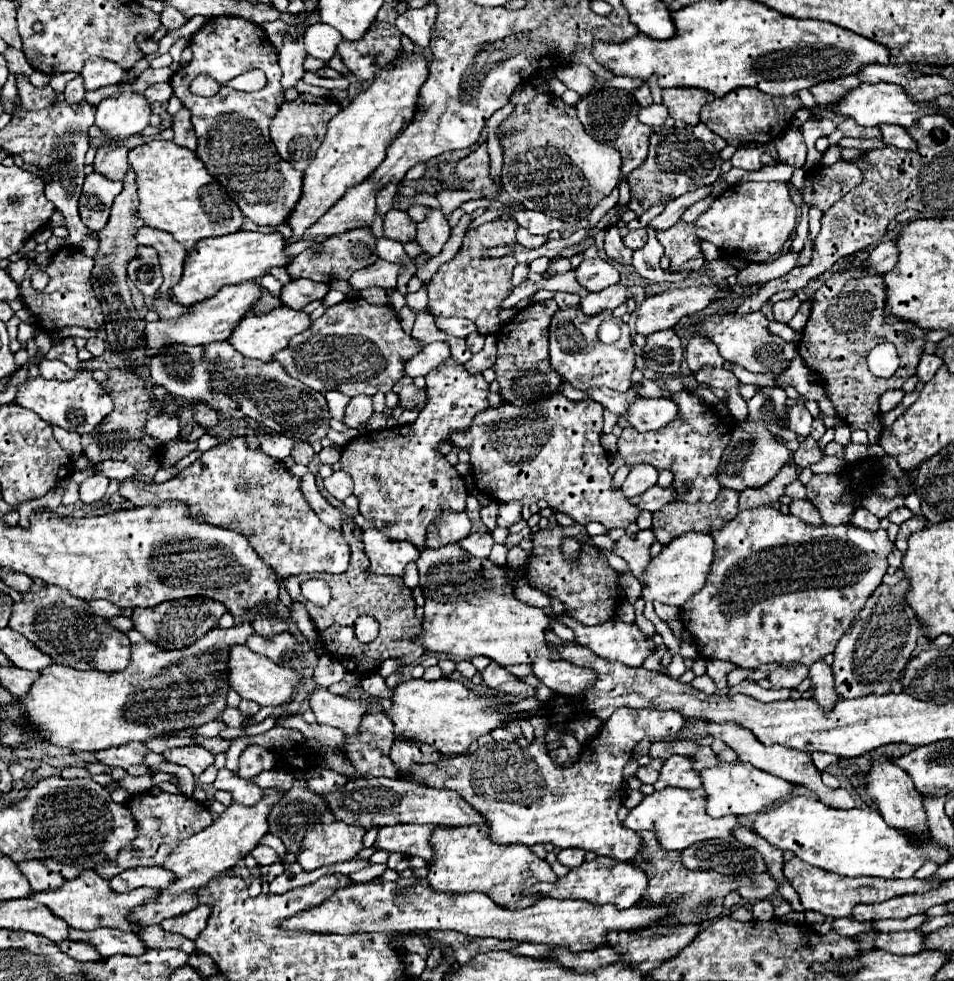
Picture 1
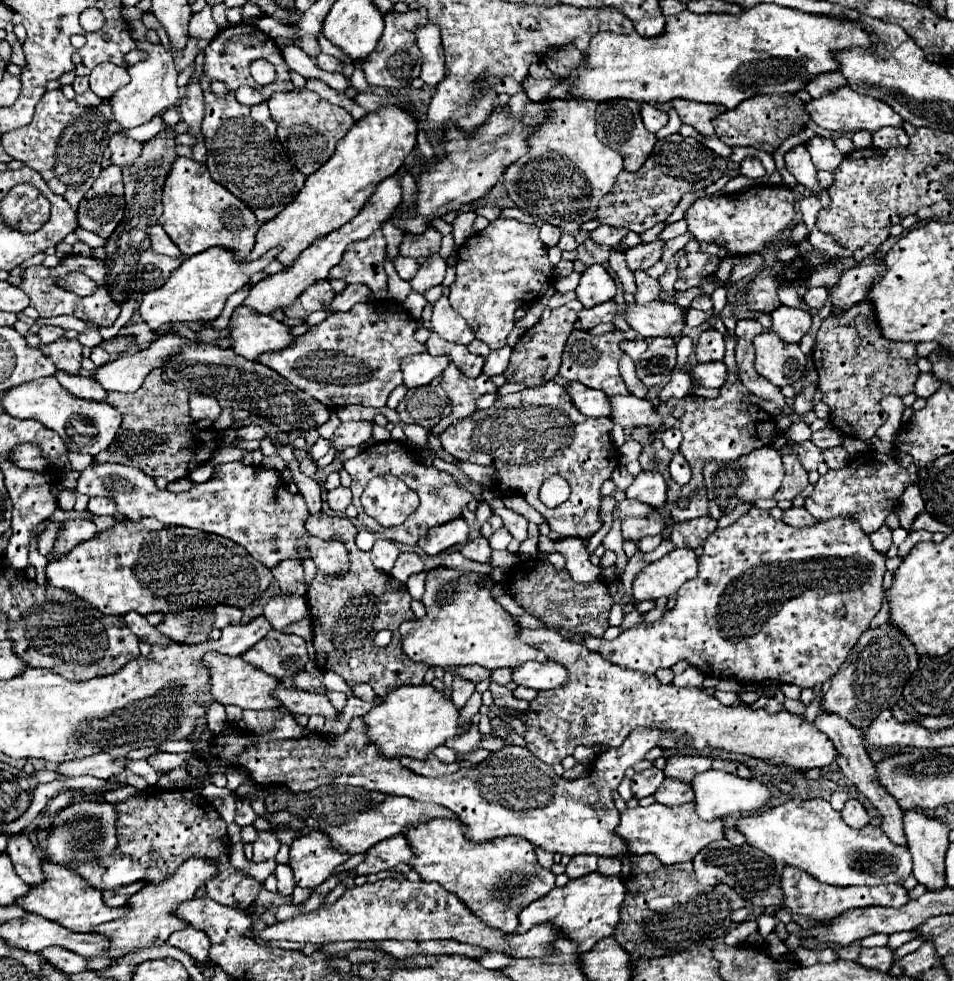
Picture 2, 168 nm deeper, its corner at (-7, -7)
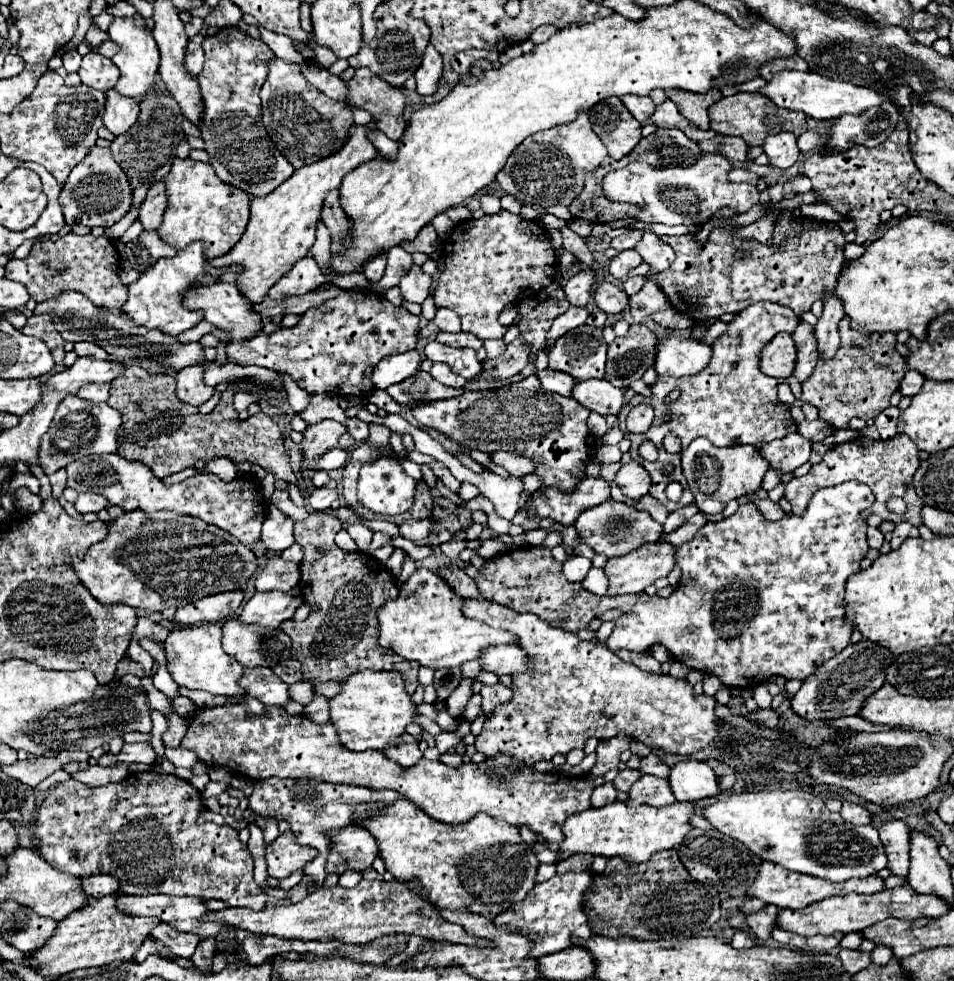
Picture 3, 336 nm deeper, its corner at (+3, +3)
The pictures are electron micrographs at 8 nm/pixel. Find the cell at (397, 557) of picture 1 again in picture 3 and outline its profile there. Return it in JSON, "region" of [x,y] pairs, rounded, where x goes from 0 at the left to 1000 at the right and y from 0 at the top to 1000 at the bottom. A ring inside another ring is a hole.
{"region":[[[369,534],[363,538],[363,542],[369,546],[369,550],[375,555],[377,561],[384,561],[390,552],[390,540],[384,538],[382,534]]]}

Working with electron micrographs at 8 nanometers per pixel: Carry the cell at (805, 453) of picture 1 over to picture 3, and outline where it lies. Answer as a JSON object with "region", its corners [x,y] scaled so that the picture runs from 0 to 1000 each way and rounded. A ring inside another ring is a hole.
{"region":[[[832,440],[832,442],[826,442],[824,446],[801,453],[797,457],[797,465],[803,467],[807,477],[816,479],[818,483],[826,483],[826,481],[832,481],[843,471],[847,471],[849,451],[836,440]]]}

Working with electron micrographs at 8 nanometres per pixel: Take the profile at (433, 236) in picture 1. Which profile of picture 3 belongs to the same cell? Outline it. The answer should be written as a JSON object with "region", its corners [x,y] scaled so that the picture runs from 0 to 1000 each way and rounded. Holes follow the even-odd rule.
{"region":[[[432,271],[432,275],[421,283],[419,287],[419,298],[421,298],[421,304],[426,308],[436,308],[436,310],[442,310],[449,302],[449,296],[451,296],[451,290],[453,290],[453,283],[449,279],[444,279],[438,271]]]}

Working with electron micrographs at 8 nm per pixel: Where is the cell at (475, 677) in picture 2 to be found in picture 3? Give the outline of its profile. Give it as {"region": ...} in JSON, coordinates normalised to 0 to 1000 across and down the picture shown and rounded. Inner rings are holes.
{"region":[[[482,681],[478,683],[457,683],[455,685],[455,701],[457,701],[457,716],[465,716],[472,705],[482,697]]]}

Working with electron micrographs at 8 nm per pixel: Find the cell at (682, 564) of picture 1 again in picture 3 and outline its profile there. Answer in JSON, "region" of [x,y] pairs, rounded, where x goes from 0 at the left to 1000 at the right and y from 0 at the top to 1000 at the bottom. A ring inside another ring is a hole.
{"region":[[[700,552],[679,555],[658,567],[639,569],[633,575],[639,593],[637,608],[671,606],[677,597],[686,595],[686,591],[700,587],[706,575],[706,557]]]}

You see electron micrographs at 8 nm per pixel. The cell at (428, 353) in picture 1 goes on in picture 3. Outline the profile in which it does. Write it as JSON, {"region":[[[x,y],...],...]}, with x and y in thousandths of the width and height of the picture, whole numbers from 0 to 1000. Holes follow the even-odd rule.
{"region":[[[430,357],[430,359],[423,359],[423,361],[411,361],[407,365],[400,365],[392,373],[392,381],[390,381],[392,396],[405,398],[407,393],[421,389],[423,385],[438,379],[440,369],[442,367],[440,367],[440,361],[436,357]]]}

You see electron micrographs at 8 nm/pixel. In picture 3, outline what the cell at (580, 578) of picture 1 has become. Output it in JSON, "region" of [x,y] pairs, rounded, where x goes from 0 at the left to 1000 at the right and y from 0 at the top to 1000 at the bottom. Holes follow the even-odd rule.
{"region":[[[553,557],[532,561],[516,571],[512,571],[501,581],[501,587],[497,589],[497,593],[509,612],[522,614],[541,624],[558,624],[564,630],[579,636],[581,640],[591,640],[595,644],[606,644],[606,642],[614,640],[621,630],[625,630],[627,626],[631,626],[635,622],[650,620],[652,624],[658,624],[658,622],[662,622],[662,618],[667,616],[667,610],[669,610],[662,606],[646,608],[646,610],[625,608],[625,606],[612,601],[608,593],[600,595],[589,587],[587,573],[583,573],[579,569],[577,561],[553,559]]]}

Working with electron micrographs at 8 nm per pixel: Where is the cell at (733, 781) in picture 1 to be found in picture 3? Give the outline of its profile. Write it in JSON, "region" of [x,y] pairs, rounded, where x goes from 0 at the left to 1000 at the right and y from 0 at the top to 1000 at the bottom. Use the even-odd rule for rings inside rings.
{"region":[[[715,775],[702,783],[702,805],[711,818],[732,818],[755,809],[753,795],[740,777]]]}

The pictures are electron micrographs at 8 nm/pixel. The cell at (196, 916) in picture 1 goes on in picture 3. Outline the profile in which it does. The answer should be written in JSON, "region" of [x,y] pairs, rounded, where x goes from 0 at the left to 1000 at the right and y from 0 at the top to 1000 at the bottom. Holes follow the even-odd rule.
{"region":[[[166,942],[159,948],[159,956],[168,958],[170,962],[174,962],[182,972],[187,972],[189,977],[201,977],[210,954],[208,952],[193,952],[182,948],[178,942]]]}

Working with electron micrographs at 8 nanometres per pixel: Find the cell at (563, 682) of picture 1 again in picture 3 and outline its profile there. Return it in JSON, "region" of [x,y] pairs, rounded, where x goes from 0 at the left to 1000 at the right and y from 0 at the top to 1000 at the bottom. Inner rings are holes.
{"region":[[[541,656],[532,659],[514,659],[507,671],[501,671],[503,681],[509,685],[518,685],[520,689],[549,685],[553,681],[553,671],[549,663]]]}

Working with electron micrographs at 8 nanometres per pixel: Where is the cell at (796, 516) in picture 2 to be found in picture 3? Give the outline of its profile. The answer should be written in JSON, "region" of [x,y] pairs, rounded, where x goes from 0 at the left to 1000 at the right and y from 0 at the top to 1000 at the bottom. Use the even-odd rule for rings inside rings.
{"region":[[[795,508],[790,514],[795,516],[797,524],[799,524],[803,530],[807,530],[807,532],[813,532],[813,530],[818,530],[818,528],[824,526],[824,524],[820,522],[820,518],[818,518],[816,514],[811,514],[809,510],[805,510],[805,508],[801,508],[801,510]]]}

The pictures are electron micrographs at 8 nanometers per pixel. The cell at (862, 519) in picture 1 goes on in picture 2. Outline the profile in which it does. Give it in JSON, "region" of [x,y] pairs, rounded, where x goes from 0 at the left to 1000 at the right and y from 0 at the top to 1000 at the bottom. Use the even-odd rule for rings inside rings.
{"region":[[[927,534],[925,538],[920,538],[918,542],[912,544],[912,550],[914,550],[914,557],[916,557],[920,563],[929,565],[931,559],[935,557],[935,540]]]}

